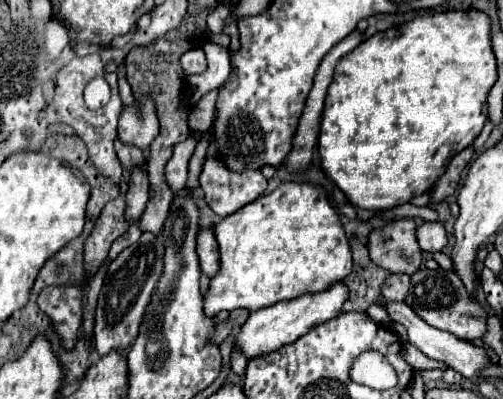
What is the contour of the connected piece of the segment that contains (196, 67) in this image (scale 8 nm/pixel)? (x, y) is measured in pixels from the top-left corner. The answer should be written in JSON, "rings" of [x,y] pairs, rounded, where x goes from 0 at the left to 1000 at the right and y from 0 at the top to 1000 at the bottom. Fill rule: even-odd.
{"rings":[[[388,118],[388,123],[368,128],[360,138],[356,158],[360,158],[360,173],[372,188],[400,188],[404,178],[412,178],[412,148],[408,148],[408,133],[404,133],[400,118]]]}

